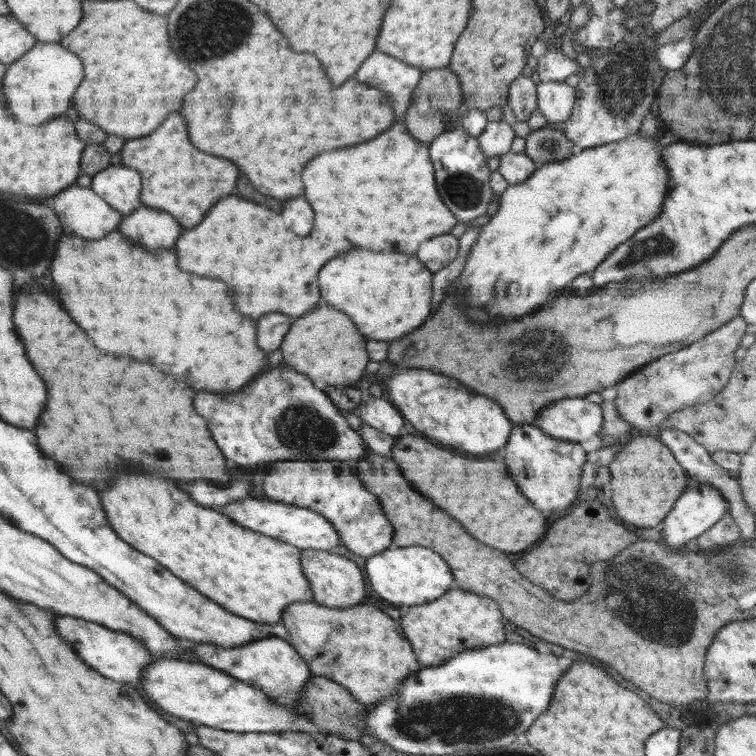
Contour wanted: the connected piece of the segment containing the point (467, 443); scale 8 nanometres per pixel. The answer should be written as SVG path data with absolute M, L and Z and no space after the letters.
M410 368L397 370L384 384L388 384L388 394L402 416L410 420L416 430L436 438L444 446L472 454L494 452L506 446L512 422L504 410L490 398L472 394L458 379L430 369Z

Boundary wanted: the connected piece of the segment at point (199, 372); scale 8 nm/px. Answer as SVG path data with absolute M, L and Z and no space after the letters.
M119 230L96 240L64 233L58 239L49 270L55 290L62 296L60 300L72 320L84 332L90 332L88 336L96 348L108 354L132 356L142 362L156 358L156 364L168 364L178 380L188 382L194 390L210 392L236 392L264 368L266 354L256 346L256 324L236 312L234 302L226 294L226 284L180 270L178 256L170 250L160 252L156 260L156 254L150 254L142 245L130 243Z

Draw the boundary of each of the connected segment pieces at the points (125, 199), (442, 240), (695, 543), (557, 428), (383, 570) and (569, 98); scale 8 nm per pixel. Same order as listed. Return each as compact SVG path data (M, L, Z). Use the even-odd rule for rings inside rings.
M111 165L92 177L90 188L122 216L128 216L142 206L142 179L140 171L128 165Z
M451 232L430 238L420 244L416 256L426 264L433 274L446 269L456 259L459 249L459 238Z
M729 504L728 512L714 526L708 528L700 536L688 541L685 549L700 553L700 550L710 551L712 548L722 546L722 544L738 540L741 537L740 528L734 522L730 509L731 505Z
M585 397L558 400L544 410L534 418L534 425L552 437L582 443L601 432L602 407Z
M422 545L394 548L378 556L372 556L366 564L366 574L380 598L402 606L432 602L454 586L452 572L448 564L442 560L442 556Z
M564 81L537 83L537 111L548 122L565 122L574 108L575 100L573 87Z

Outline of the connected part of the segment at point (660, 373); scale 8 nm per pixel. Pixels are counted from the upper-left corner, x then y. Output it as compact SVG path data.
M738 314L730 321L726 321L726 324L723 324L720 328L714 329L714 332L706 334L704 338L696 340L686 348L678 350L678 352L661 356L658 360L646 364L628 378L618 382L615 385L617 397L614 403L616 403L618 415L632 424L632 433L656 433L660 423L670 417L673 410L704 403L716 397L718 392L722 391L722 388L726 387L726 383L728 383L734 363L737 361L734 352L741 345L742 337L746 334L746 326L747 322Z

